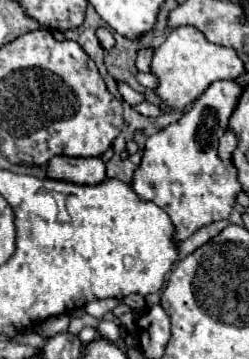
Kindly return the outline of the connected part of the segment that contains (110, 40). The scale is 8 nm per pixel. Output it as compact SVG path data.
M101 27L101 29L97 29L95 35L97 35L97 39L99 39L99 43L101 43L101 47L103 47L105 51L109 51L109 49L115 47L115 39L109 29L103 29L103 27Z

